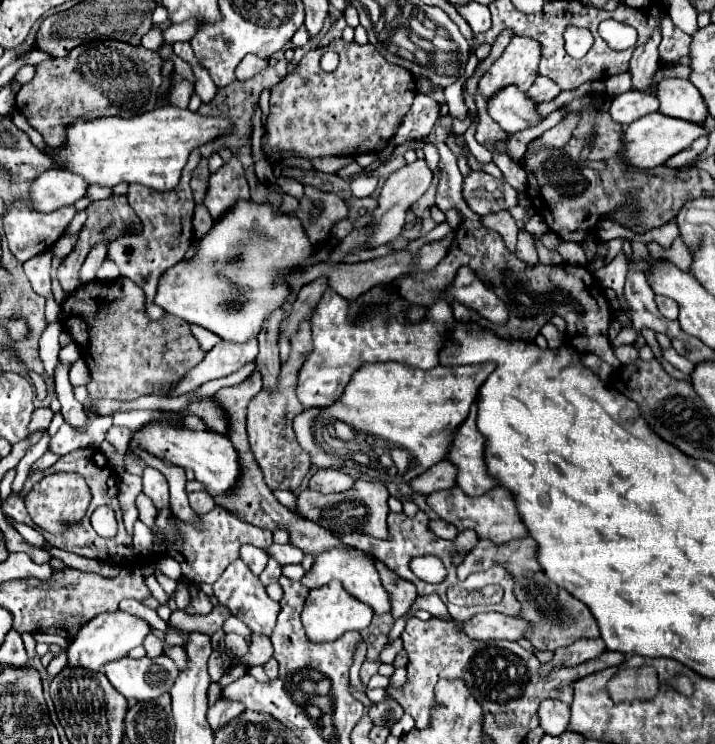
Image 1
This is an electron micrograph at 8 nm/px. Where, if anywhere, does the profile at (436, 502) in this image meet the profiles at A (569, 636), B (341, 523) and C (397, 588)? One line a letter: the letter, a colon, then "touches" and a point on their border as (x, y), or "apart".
A: touches (502, 543)
B: apart
C: apart

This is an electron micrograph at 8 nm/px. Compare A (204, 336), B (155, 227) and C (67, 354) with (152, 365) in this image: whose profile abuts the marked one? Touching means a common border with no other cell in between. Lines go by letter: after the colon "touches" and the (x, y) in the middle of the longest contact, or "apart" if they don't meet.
A: touches (196, 339)
B: touches (145, 310)
C: touches (80, 347)

